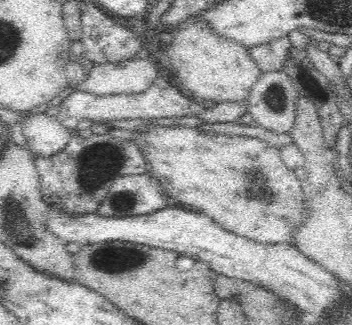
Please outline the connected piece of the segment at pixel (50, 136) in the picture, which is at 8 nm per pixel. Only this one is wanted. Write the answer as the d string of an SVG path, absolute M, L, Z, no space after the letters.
M38 110L22 120L26 148L37 158L51 158L71 142L71 132L49 110Z

